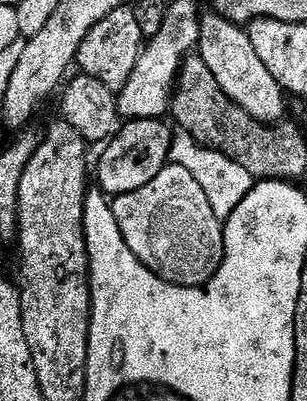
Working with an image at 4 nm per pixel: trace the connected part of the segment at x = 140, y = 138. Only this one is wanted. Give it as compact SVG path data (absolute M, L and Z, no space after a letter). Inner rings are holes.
M143 119L142 121L125 121L104 146L101 162L95 165L95 181L102 193L110 198L118 197L139 187L147 187L159 171L170 164L169 152L173 142L174 130L165 126L164 120Z

